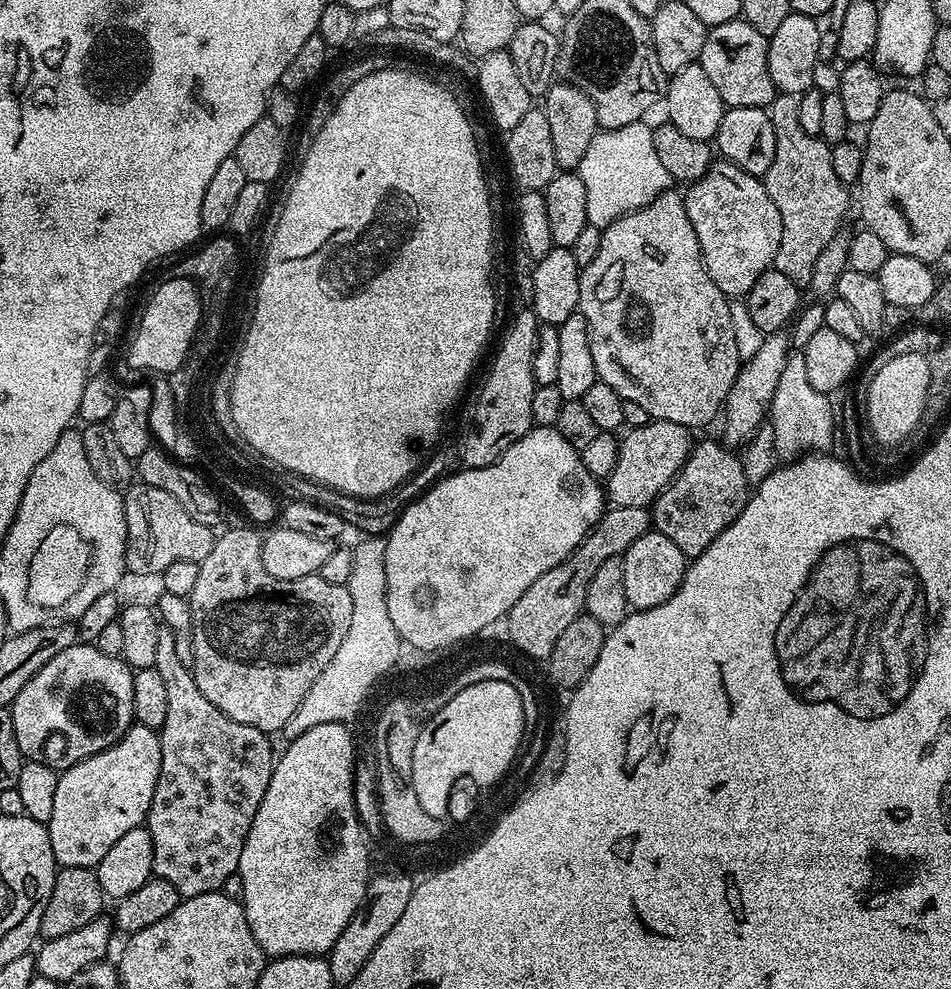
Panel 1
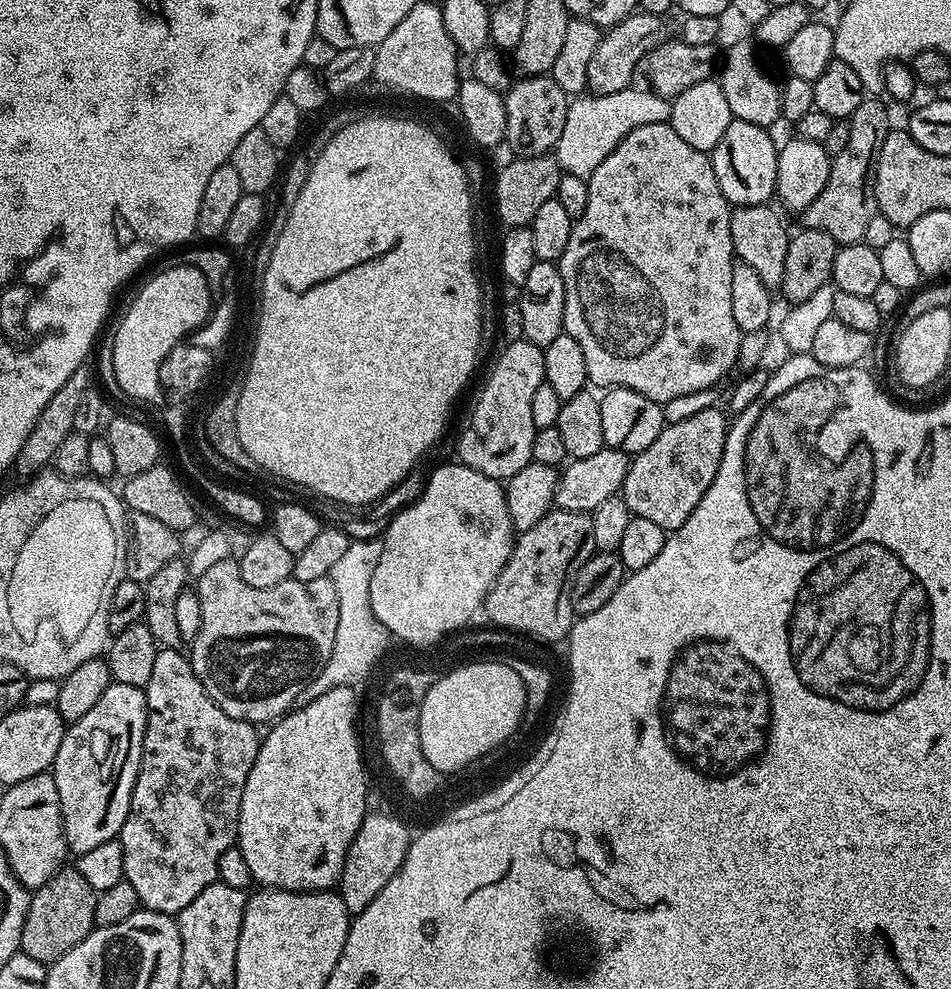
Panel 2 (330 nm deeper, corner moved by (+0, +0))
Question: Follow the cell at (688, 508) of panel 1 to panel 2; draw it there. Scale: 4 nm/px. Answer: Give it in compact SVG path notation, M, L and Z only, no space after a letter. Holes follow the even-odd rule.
M713 406L682 422L665 423L658 438L654 438L646 450L631 457L622 495L633 516L646 518L671 534L694 514L698 502L702 502L706 490L710 490L710 482L714 482L718 474L726 446L730 420L718 409Z

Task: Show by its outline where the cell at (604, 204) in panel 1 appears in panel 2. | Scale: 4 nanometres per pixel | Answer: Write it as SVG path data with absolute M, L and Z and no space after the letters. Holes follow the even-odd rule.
M629 86L618 90L618 94L581 94L571 101L566 110L566 126L562 126L562 138L558 138L554 149L556 161L561 169L582 177L591 176L593 170L638 126L665 123L672 115L672 101L662 98L647 87Z

